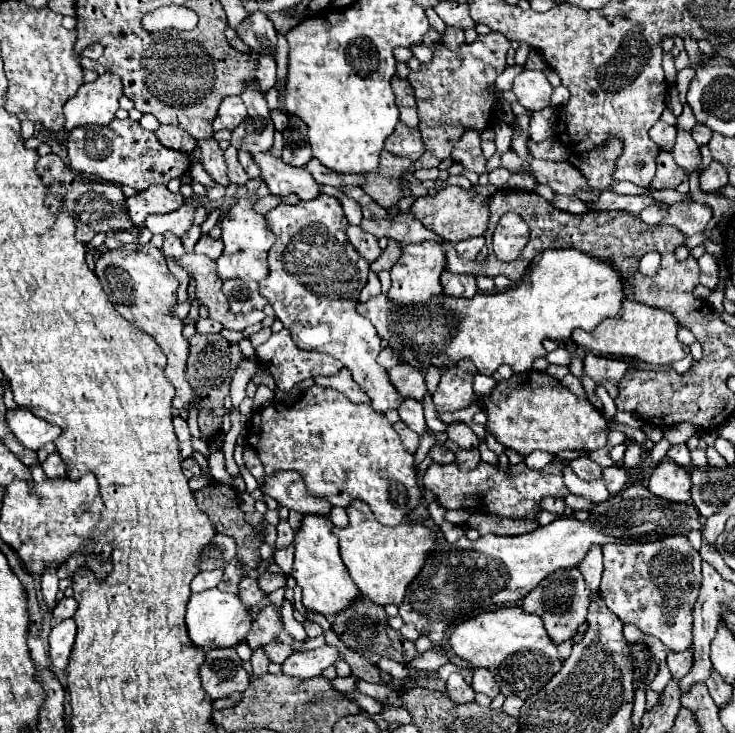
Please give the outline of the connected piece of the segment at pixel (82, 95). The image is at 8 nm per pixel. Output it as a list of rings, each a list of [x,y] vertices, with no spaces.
[[[104,73],[94,83],[84,83],[74,97],[64,105],[64,129],[72,131],[82,125],[108,125],[122,97],[122,83],[118,75]]]

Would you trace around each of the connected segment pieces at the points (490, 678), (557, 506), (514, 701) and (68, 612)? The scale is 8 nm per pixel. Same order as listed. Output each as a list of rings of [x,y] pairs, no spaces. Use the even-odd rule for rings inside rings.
[[[474,667],[472,689],[480,691],[480,693],[486,693],[488,697],[496,697],[498,695],[498,683],[494,679],[494,673],[486,667]]]
[[[544,497],[544,501],[540,503],[540,507],[546,509],[546,511],[550,511],[550,513],[562,515],[566,503],[564,503],[564,499],[560,499],[560,497]]]
[[[506,697],[506,701],[504,701],[502,709],[504,709],[508,715],[518,717],[518,715],[520,715],[520,707],[522,707],[522,705],[524,705],[524,701],[522,701],[522,699],[518,699],[518,697]]]
[[[64,597],[64,599],[58,601],[58,605],[56,605],[54,613],[52,613],[54,615],[54,623],[60,623],[60,621],[64,621],[68,617],[74,617],[74,613],[76,613],[74,597]]]

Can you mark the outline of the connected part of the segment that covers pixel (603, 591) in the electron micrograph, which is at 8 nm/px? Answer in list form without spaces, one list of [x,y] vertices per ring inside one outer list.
[[[664,537],[660,541],[616,545],[608,543],[604,551],[604,573],[600,583],[600,595],[606,607],[622,621],[634,623],[644,635],[658,637],[670,651],[692,649],[692,609],[702,587],[700,573],[700,553],[690,545],[688,537]]]

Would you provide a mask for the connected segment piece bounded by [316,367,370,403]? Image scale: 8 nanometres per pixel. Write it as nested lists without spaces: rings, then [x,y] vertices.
[[[346,367],[342,371],[338,371],[336,375],[332,375],[332,377],[316,377],[316,385],[332,387],[332,389],[344,393],[354,403],[370,403],[370,397],[354,383],[354,379],[352,379],[352,375]]]

